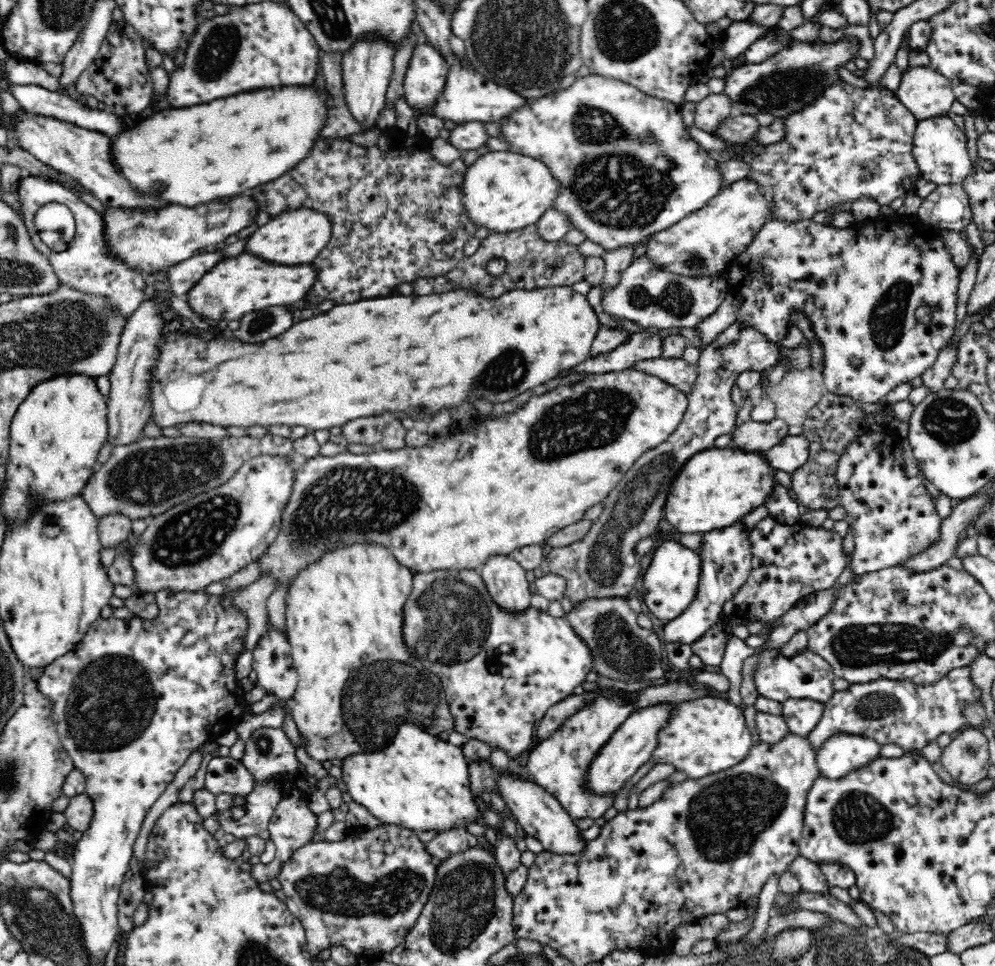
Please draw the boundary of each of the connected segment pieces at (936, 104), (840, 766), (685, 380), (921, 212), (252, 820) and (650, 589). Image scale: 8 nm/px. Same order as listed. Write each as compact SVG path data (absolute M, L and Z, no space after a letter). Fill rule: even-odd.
M909 66L895 93L918 121L947 115L956 100L950 79L929 66Z
M856 733L833 734L817 750L817 765L819 773L830 779L845 777L849 772L866 766L881 753L881 744L873 738L868 738Z
M656 358L640 360L633 365L633 368L645 374L658 376L681 392L690 394L698 379L699 367L696 364L688 364L686 360L681 358Z
M961 183L938 185L923 198L916 216L926 224L959 233L973 218L968 193Z
M273 777L266 782L260 782L250 794L233 795L232 808L242 807L246 814L238 821L229 821L220 812L220 829L238 839L255 835L266 841L270 836L270 818L279 805L281 791L280 783Z
M664 541L655 547L646 573L642 578L644 591L644 604L656 618L665 623L682 615L696 598L700 572L702 572L702 559L696 550L686 547L680 541Z

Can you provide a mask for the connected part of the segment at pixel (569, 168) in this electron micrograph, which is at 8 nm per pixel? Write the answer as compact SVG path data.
M590 74L585 77L578 77L575 82L568 88L561 90L554 90L546 96L540 96L538 99L530 99L530 104L524 108L518 108L516 112L512 112L506 118L500 118L502 126L502 133L498 137L510 144L508 150L532 158L542 159L552 175L560 181L560 188L558 188L558 198L554 200L552 207L558 209L562 213L568 215L568 219L572 221L572 228L577 228L586 235L586 240L598 242L604 247L604 250L614 250L618 247L626 247L644 240L647 236L651 236L660 230L666 230L670 226L674 226L676 222L680 222L682 218L686 218L688 214L693 213L694 210L704 208L710 198L714 198L716 194L720 194L724 186L724 179L722 179L722 171L720 171L719 162L710 156L710 153L696 142L689 131L686 129L686 123L682 119L680 113L681 105L674 104L670 101L659 99L653 96L644 94L639 88L612 78Z

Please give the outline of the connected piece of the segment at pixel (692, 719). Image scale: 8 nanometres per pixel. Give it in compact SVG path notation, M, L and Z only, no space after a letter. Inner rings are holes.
M711 695L678 703L668 722L658 731L657 747L649 758L652 764L672 764L687 778L696 780L736 766L753 747L746 714L728 698Z

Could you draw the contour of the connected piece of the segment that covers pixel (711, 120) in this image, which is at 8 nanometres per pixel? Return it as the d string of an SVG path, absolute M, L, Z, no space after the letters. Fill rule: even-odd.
M710 93L701 101L696 102L694 126L705 132L714 133L732 114L732 99L726 93Z

